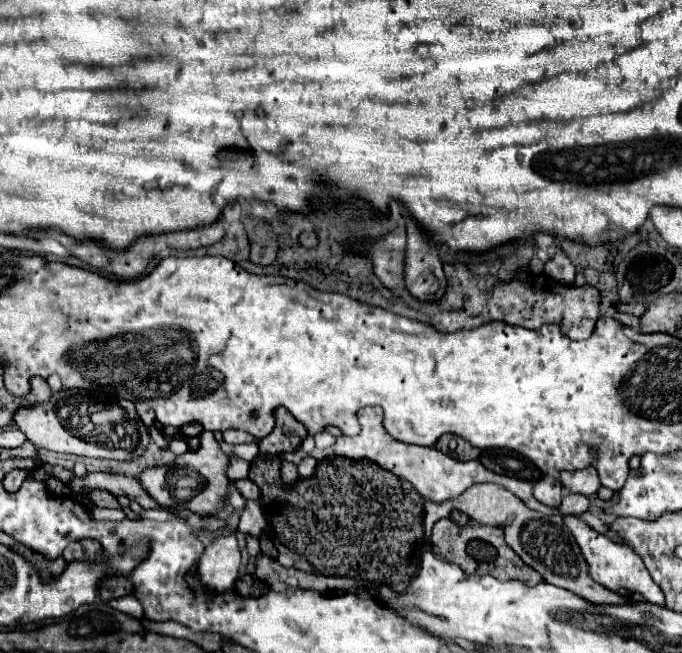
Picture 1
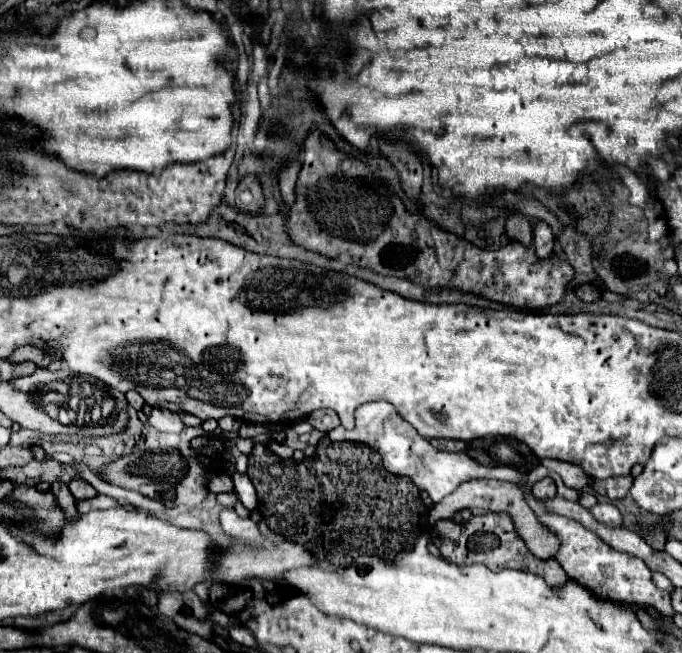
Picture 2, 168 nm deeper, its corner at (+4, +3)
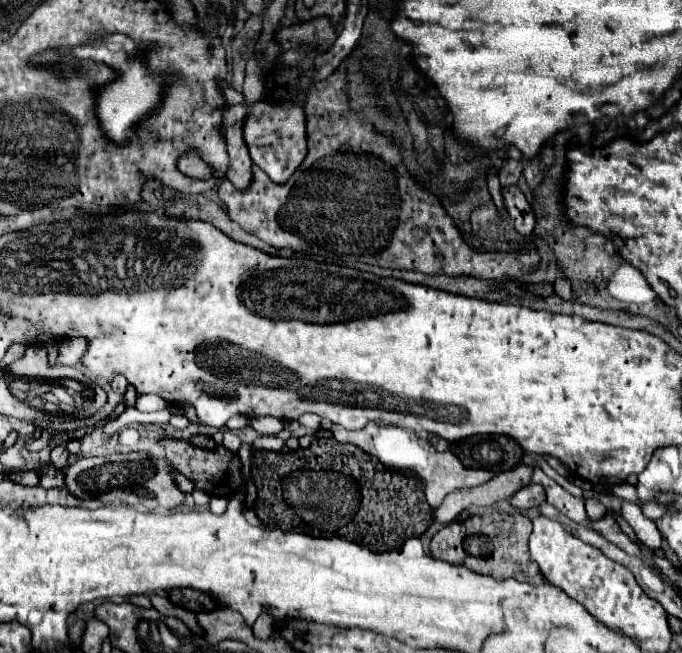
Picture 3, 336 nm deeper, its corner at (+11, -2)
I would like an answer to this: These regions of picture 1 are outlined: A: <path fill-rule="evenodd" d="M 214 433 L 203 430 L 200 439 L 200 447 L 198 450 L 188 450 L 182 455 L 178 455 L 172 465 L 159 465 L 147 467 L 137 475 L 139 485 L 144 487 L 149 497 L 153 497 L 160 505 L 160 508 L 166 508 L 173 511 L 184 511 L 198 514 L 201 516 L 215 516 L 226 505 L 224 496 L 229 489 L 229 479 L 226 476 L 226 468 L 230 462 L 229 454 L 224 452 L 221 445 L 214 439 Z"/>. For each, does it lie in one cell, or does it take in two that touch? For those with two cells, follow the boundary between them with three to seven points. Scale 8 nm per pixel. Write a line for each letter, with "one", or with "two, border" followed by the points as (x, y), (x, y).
A: one

